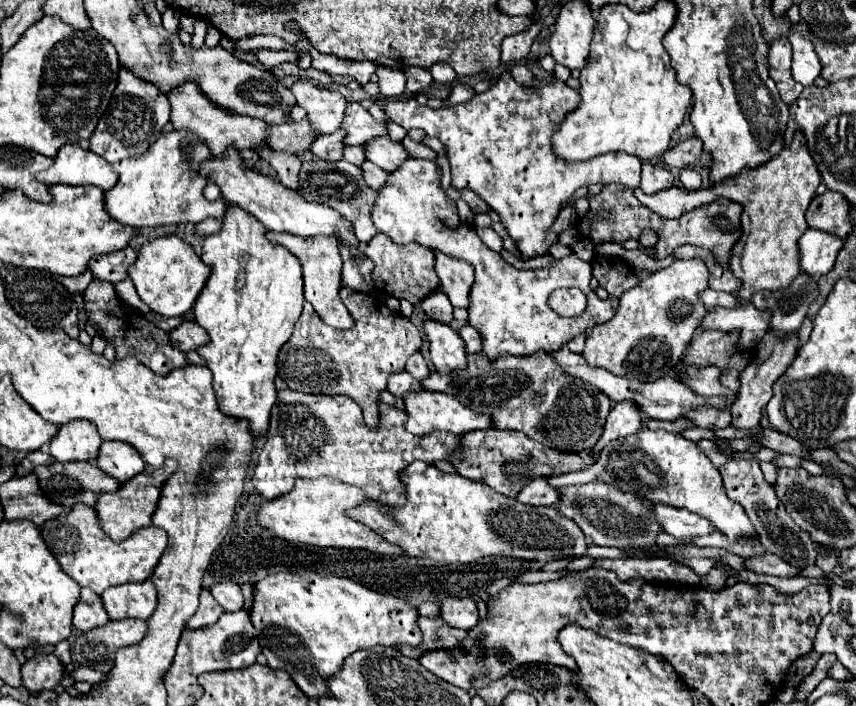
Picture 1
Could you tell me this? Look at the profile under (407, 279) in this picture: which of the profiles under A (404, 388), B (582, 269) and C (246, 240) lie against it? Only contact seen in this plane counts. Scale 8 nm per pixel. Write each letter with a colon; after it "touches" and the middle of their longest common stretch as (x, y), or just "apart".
A: apart
B: touches (407, 243)
C: apart

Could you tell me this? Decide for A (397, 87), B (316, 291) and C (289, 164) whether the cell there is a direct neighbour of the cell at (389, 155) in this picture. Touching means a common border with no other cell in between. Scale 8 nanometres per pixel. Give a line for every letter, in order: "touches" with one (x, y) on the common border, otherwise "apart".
A: apart
B: apart
C: apart

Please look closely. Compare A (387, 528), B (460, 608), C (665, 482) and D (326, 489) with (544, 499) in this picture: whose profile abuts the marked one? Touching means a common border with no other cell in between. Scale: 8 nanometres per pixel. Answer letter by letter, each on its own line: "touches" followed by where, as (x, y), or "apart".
A: touches (532, 505)
B: apart
C: touches (550, 484)
D: apart

